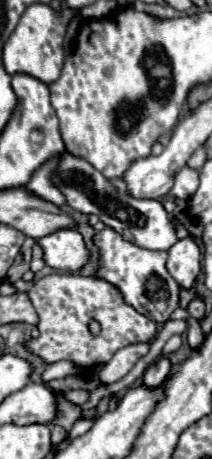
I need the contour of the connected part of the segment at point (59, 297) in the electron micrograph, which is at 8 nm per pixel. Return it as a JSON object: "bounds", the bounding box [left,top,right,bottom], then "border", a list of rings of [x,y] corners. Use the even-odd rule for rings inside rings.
{"bounds":[26,274,158,370],"border":[[[50,274],[50,276],[44,276],[44,278],[36,280],[32,284],[32,288],[28,290],[28,296],[32,300],[32,306],[38,312],[36,328],[40,330],[40,336],[36,340],[30,340],[26,344],[26,350],[40,356],[48,364],[58,362],[58,360],[68,360],[76,368],[86,370],[90,366],[108,362],[114,356],[116,350],[120,350],[128,344],[150,342],[152,338],[156,338],[156,332],[158,332],[154,320],[146,318],[144,314],[140,314],[132,306],[128,306],[124,302],[124,298],[120,296],[120,292],[116,292],[116,288],[112,288],[112,284],[108,284],[104,280],[86,278],[86,276],[80,276],[80,274]],[[92,320],[96,320],[100,324],[100,334],[90,332],[88,326],[90,326]]]}

